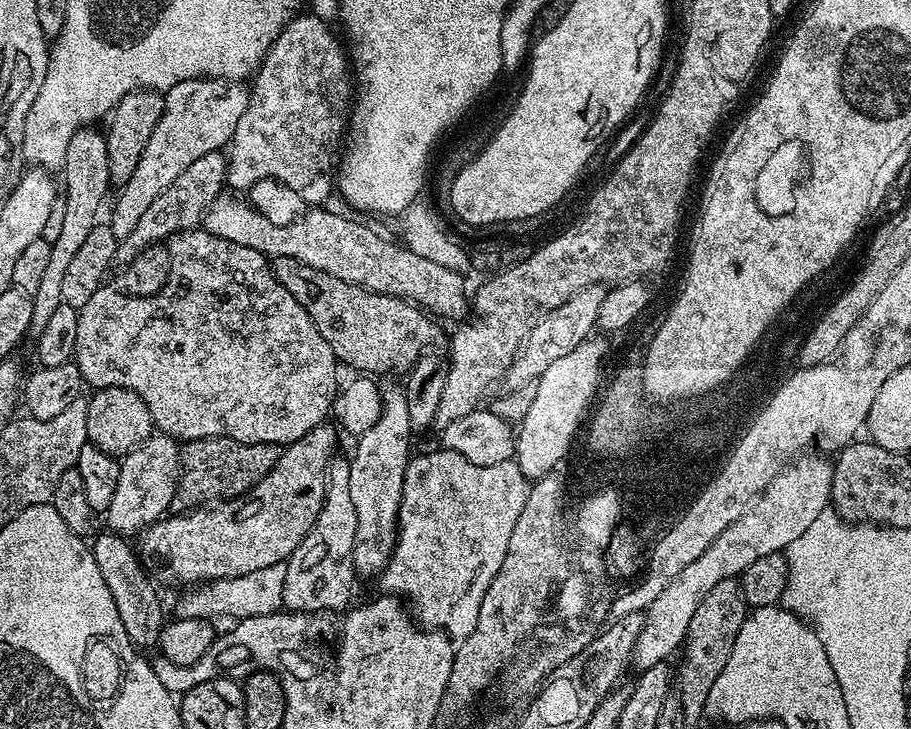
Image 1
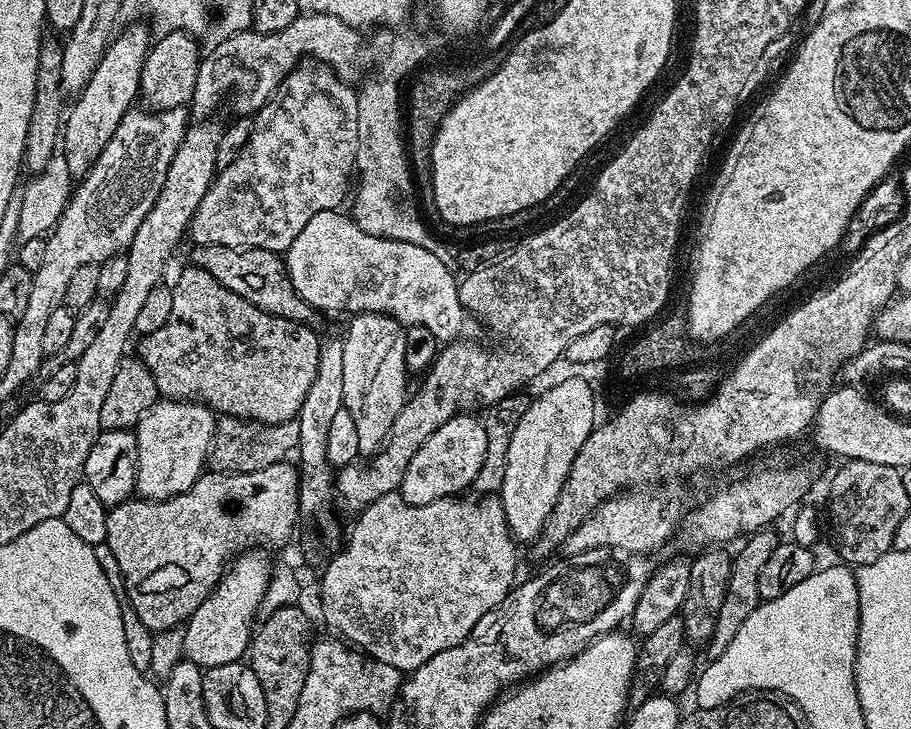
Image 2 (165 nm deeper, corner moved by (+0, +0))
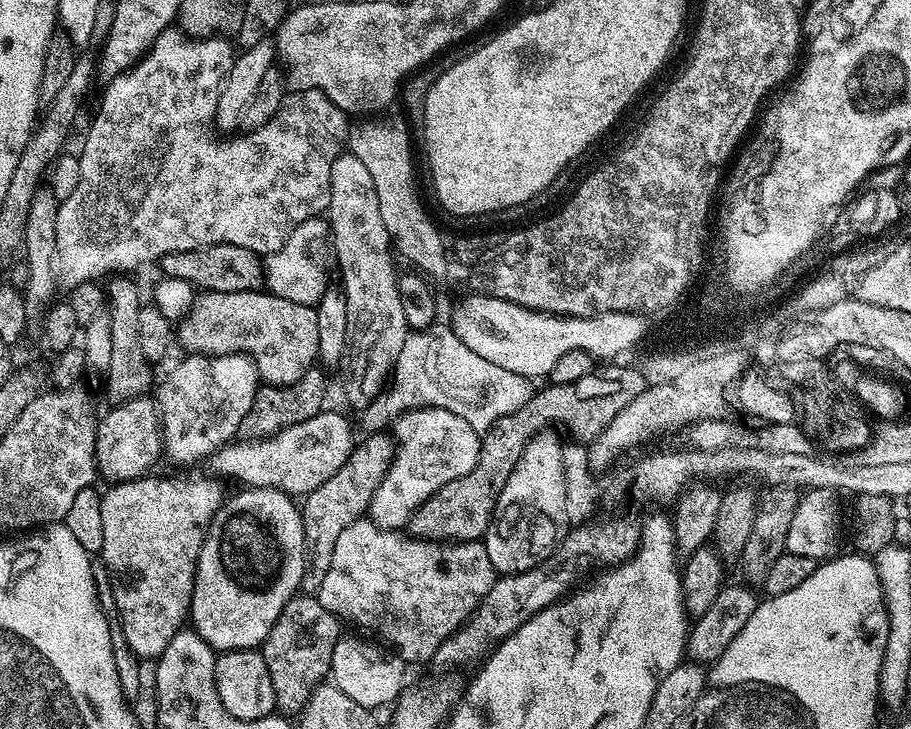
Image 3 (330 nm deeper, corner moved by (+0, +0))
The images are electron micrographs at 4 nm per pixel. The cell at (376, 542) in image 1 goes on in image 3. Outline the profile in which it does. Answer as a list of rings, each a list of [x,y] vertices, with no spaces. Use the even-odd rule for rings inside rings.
[[[341,154],[330,170],[326,223],[334,264],[340,267],[338,280],[346,294],[344,392],[357,410],[363,410],[385,391],[410,329],[406,314],[402,314],[402,298],[398,298],[398,269],[392,261],[392,240],[378,211],[378,190],[374,190],[366,166],[351,154]]]

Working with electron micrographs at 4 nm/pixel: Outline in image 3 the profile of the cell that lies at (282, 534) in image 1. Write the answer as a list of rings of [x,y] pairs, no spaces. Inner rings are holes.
[[[149,474],[141,476],[138,480],[121,480],[113,483],[107,493],[101,495],[102,502],[102,550],[98,554],[99,559],[108,568],[108,577],[112,580],[114,590],[114,602],[118,602],[118,614],[122,618],[122,638],[128,643],[130,650],[140,660],[156,660],[170,646],[170,638],[178,634],[185,627],[192,607],[192,591],[194,590],[194,578],[196,577],[196,563],[200,547],[204,541],[204,530],[214,518],[214,514],[220,509],[222,495],[220,488],[212,482],[196,482],[194,480],[167,480],[164,476]]]

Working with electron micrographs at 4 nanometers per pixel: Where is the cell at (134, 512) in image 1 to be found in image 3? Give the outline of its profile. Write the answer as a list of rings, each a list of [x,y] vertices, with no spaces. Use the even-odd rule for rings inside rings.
[[[242,352],[225,356],[188,354],[183,358],[185,360],[178,361],[165,374],[160,389],[159,384],[155,389],[154,399],[157,408],[160,409],[160,421],[164,425],[164,447],[167,455],[172,455],[182,464],[192,464],[195,460],[205,461],[239,433],[242,418],[246,418],[256,397],[256,389],[261,387],[262,381],[260,373],[256,370],[256,364]]]

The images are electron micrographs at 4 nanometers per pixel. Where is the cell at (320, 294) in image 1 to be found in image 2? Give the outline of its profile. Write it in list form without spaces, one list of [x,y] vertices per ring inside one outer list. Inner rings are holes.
[[[205,244],[199,249],[195,263],[205,268],[222,286],[234,290],[250,303],[287,320],[311,321],[314,309],[294,290],[285,257],[262,248],[231,248],[221,244]]]

